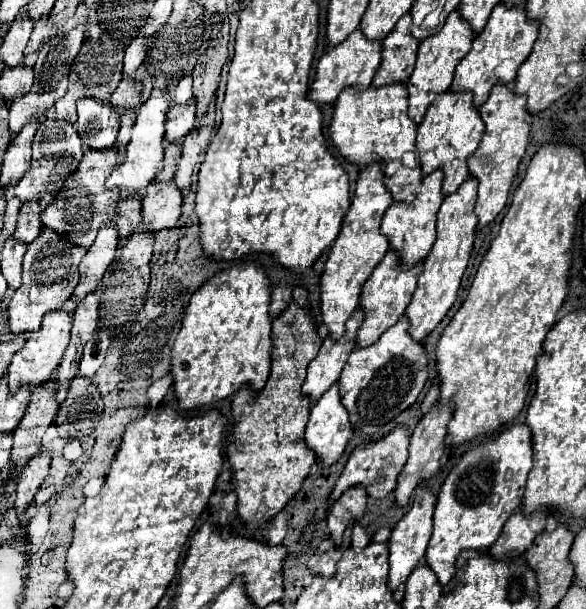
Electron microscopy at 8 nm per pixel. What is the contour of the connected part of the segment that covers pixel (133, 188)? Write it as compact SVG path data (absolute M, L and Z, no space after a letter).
M161 90L159 94L151 94L147 102L143 102L137 108L137 118L131 134L131 142L127 146L127 156L121 166L113 170L113 174L107 178L109 186L117 186L121 196L131 192L145 192L147 184L151 184L157 176L157 172L163 168L163 150L165 150L165 114L169 110L171 96L167 90Z

